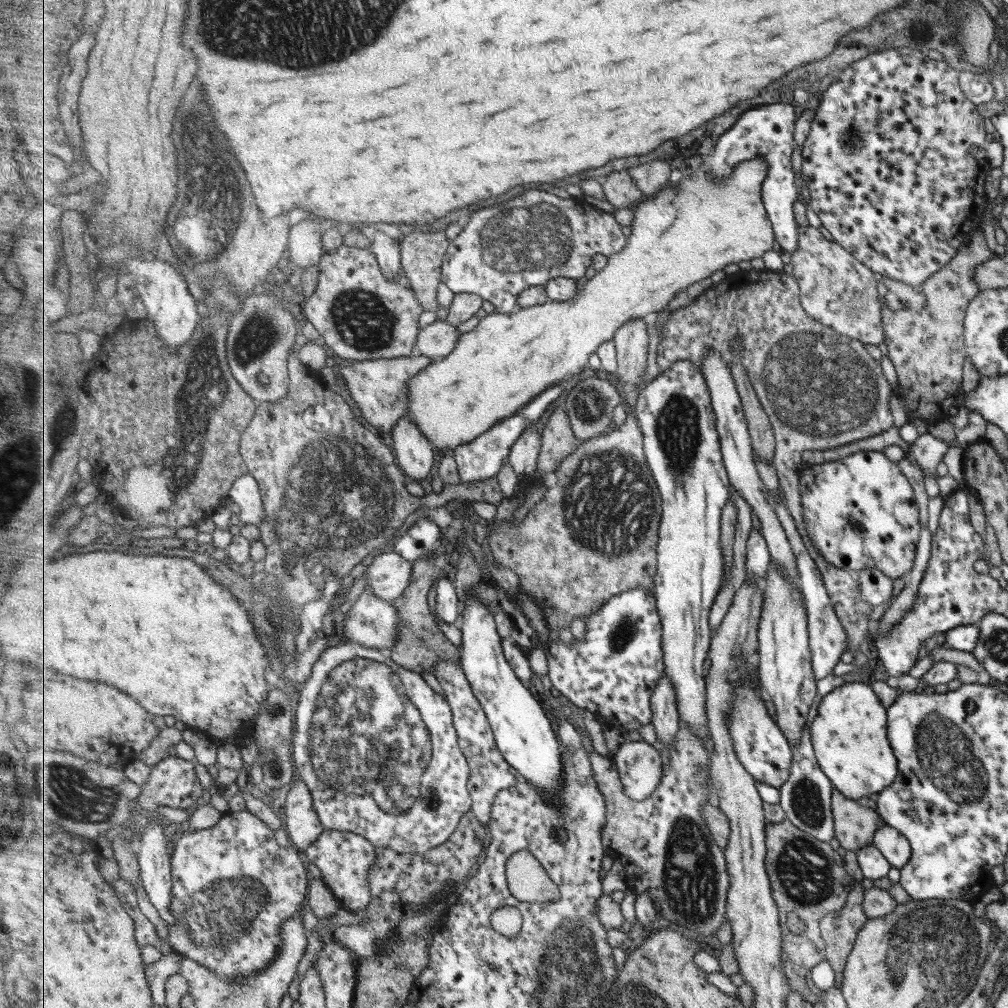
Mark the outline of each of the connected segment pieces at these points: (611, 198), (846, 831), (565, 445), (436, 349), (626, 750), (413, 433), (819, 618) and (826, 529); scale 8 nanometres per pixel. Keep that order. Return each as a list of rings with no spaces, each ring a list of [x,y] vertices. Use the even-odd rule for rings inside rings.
[[[628,169],[617,172],[614,170],[609,175],[601,178],[603,191],[607,195],[605,207],[609,210],[616,208],[631,208],[645,198],[645,194],[635,183],[633,175]]]
[[[831,791],[830,808],[834,837],[845,851],[853,851],[872,845],[873,834],[881,818],[863,802],[849,800],[839,791]]]
[[[563,407],[554,410],[542,430],[541,454],[538,460],[536,476],[544,477],[545,473],[555,473],[561,462],[581,446],[583,440],[578,439],[573,431],[572,420]]]
[[[435,320],[420,329],[416,349],[419,354],[429,356],[434,361],[439,361],[455,350],[459,336],[457,325],[450,323],[448,320]]]
[[[647,742],[622,744],[613,760],[625,792],[635,800],[647,800],[667,776],[662,766],[663,756]]]
[[[403,417],[391,432],[397,462],[409,478],[427,478],[435,466],[435,448],[419,425]]]
[[[755,454],[755,461],[757,461],[757,467],[759,467],[759,473],[765,481],[765,485],[769,487],[769,491],[772,494],[772,500],[776,504],[776,512],[785,527],[785,532],[791,541],[791,547],[797,555],[797,565],[799,565],[799,571],[801,571],[801,580],[799,584],[801,586],[801,593],[803,594],[805,608],[807,608],[807,622],[808,622],[808,646],[811,649],[811,670],[813,670],[813,678],[815,682],[825,678],[827,674],[831,673],[831,670],[835,664],[839,661],[839,657],[843,652],[847,651],[847,636],[845,636],[845,630],[841,626],[840,622],[835,616],[834,610],[829,604],[829,599],[823,584],[822,576],[813,562],[813,558],[809,556],[803,540],[801,540],[801,532],[795,524],[795,518],[790,512],[790,509],[786,506],[785,494],[783,494],[783,489],[781,487],[781,482],[779,480],[779,470],[775,464],[767,464],[765,460],[761,460],[761,456]]]
[[[857,451],[834,461],[805,466],[801,470],[800,483],[805,531],[827,563],[852,573],[868,568],[879,569],[891,580],[911,570],[921,527],[915,496],[897,464],[889,462],[882,451]]]

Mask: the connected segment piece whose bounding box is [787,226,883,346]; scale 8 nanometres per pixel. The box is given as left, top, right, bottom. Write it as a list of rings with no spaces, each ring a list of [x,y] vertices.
[[[809,226],[800,228],[800,246],[798,250],[793,254],[787,257],[788,262],[793,266],[794,272],[793,276],[797,279],[797,282],[800,284],[800,302],[803,306],[803,310],[808,313],[810,317],[813,317],[818,323],[829,327],[833,331],[835,331],[838,335],[843,335],[849,337],[853,340],[861,341],[863,344],[875,345],[883,342],[883,324],[881,322],[880,316],[880,302],[877,301],[877,292],[876,292],[876,284],[875,276],[873,276],[873,272],[869,270],[869,268],[863,267],[855,257],[851,256],[849,252],[841,245],[836,244],[835,241],[829,242],[829,240],[825,240],[823,236],[818,232],[817,229],[811,228]]]

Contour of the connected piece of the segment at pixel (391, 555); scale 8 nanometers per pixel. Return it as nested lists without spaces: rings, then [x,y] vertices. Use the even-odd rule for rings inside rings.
[[[393,550],[378,553],[365,569],[366,585],[383,600],[394,601],[411,583],[413,562]]]

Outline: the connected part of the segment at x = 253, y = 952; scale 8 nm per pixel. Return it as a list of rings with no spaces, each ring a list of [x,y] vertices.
[[[241,811],[238,813],[226,812],[213,828],[200,831],[189,828],[177,840],[177,846],[174,852],[171,852],[171,855],[173,877],[173,904],[171,904],[171,913],[175,915],[177,924],[168,924],[168,930],[171,945],[175,948],[175,951],[181,956],[184,955],[196,960],[197,963],[205,965],[205,967],[211,969],[219,977],[229,979],[233,983],[237,983],[239,977],[249,977],[249,975],[269,967],[273,963],[273,959],[277,959],[277,955],[281,951],[281,945],[283,945],[281,931],[284,929],[281,928],[281,925],[285,924],[287,919],[295,917],[295,915],[301,915],[303,913],[302,904],[305,902],[305,898],[308,898],[311,878],[307,870],[304,854],[300,850],[293,850],[291,847],[281,848],[277,838],[275,838],[275,830],[267,822],[263,822],[259,816],[255,816],[251,812]]]

